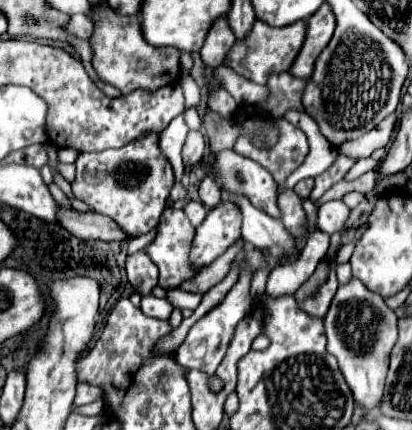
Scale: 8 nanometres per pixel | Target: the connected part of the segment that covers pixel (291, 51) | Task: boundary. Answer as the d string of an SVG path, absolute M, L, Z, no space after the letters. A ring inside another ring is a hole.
M260 19L254 23L252 33L242 41L234 43L234 47L228 53L226 65L232 67L236 73L248 77L250 81L258 85L266 85L266 79L272 73L290 71L294 59L298 57L298 51L302 49L302 43L306 39L306 21L296 21L286 27L270 27L268 23L262 23Z

